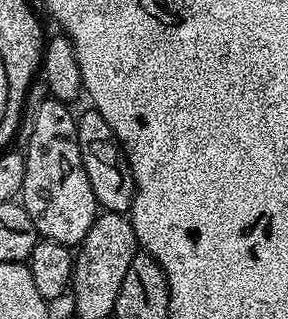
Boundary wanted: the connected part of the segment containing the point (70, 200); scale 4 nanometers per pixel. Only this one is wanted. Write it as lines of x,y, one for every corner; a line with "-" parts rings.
50,96
44,97
44,99
44,102
36,108
35,115
31,118
31,135
27,138
27,150
25,149
25,153
23,154
23,159
25,160
25,184
23,185
21,195
21,205
25,208
29,220
33,220
35,230
39,233
40,238
48,238
57,244
65,244
66,246
75,248
83,243
85,236
89,232
89,228
93,228
97,217
97,203
93,196
93,188
89,184
89,176
85,176
85,164
81,164
81,148
77,140
77,118
74,113
71,115
72,107
68,103
59,102

